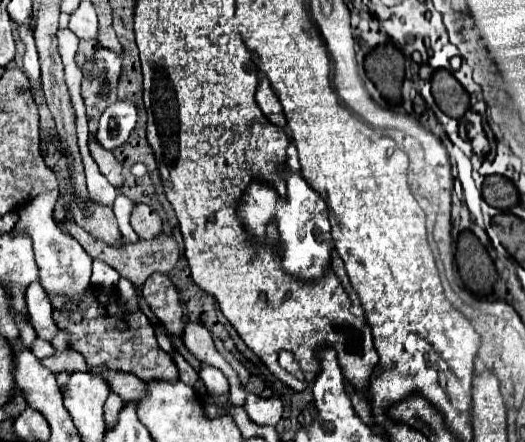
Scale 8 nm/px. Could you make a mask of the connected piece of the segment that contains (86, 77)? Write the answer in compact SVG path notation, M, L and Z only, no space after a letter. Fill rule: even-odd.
M99 48L91 60L83 64L83 86L81 94L87 106L89 132L97 132L99 114L117 102L117 80L121 76L121 58L107 48Z

